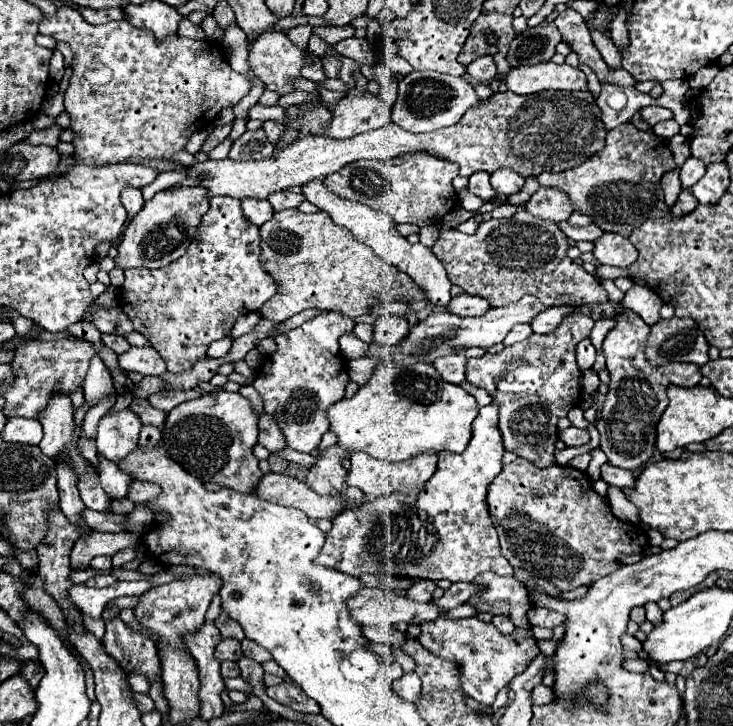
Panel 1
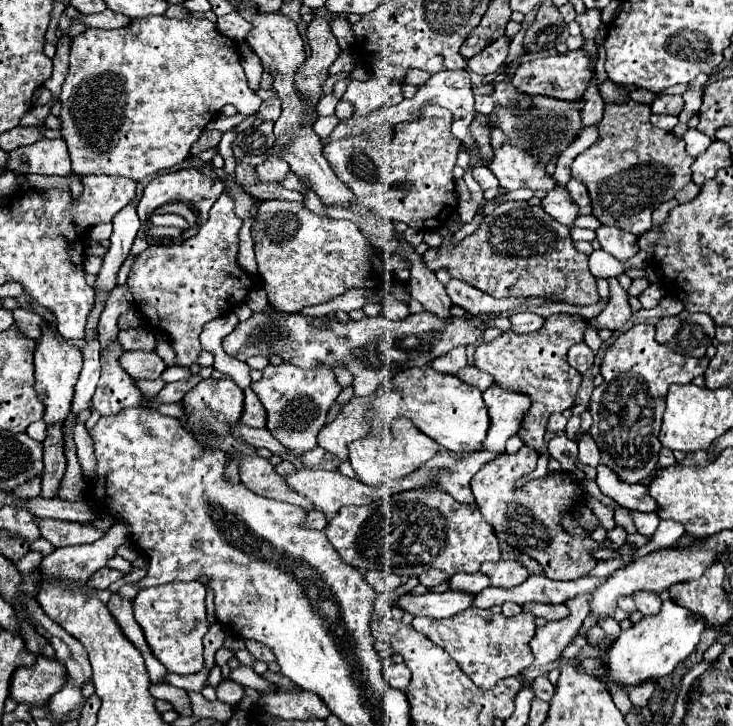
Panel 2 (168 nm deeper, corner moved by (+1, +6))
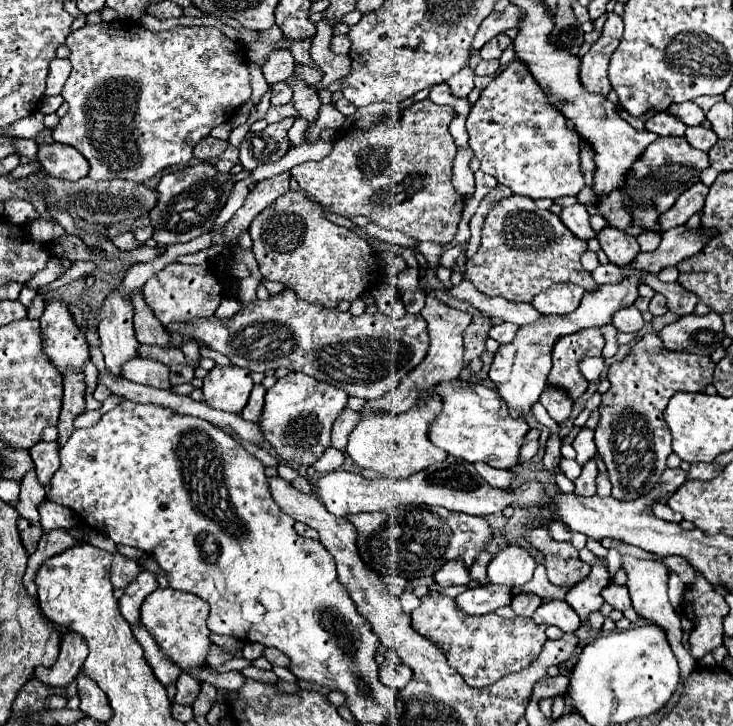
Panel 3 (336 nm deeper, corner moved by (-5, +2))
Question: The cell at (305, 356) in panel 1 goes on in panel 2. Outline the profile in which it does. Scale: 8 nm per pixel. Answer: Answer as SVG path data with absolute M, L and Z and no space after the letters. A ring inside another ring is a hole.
M282 364L264 368L262 380L252 382L252 390L266 408L266 428L272 436L288 448L292 456L302 456L316 446L316 436L342 388L336 382L334 372L326 366L318 370L302 370L292 364Z

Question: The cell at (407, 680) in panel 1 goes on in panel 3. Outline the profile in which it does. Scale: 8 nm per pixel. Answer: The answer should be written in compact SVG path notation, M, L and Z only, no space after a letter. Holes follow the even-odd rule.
M398 664L398 666L384 666L380 670L380 680L384 684L388 684L390 688L394 690L402 690L412 678L412 670L404 664Z

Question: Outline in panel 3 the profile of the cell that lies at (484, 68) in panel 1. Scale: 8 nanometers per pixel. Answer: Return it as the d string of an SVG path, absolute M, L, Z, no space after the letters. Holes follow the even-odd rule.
M480 60L476 66L476 74L478 76L494 76L500 70L500 60Z

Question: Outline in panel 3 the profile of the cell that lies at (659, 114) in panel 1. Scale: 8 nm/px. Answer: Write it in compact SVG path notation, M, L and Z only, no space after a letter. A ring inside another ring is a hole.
M682 102L682 104L676 104L668 110L670 114L676 114L676 118L680 118L686 126L698 126L704 122L704 112L700 106L696 106L694 102Z

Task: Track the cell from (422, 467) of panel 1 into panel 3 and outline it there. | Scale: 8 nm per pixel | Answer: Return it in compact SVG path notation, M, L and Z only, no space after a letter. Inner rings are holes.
M430 398L426 408L412 408L402 414L366 416L352 430L346 452L360 466L376 470L384 478L408 478L434 462L442 462L448 454L428 440L428 424L440 412L440 398Z

